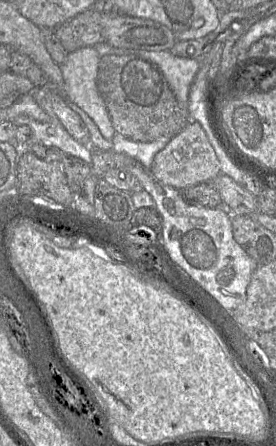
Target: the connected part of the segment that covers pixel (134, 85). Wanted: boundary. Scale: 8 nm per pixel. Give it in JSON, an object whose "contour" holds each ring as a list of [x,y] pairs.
{"contour":[[[134,54],[104,55],[99,60],[96,83],[98,91],[104,99],[115,132],[127,139],[136,142],[151,142],[161,137],[173,137],[191,121],[189,120],[188,110],[180,109],[160,68],[150,60],[139,58]]]}

